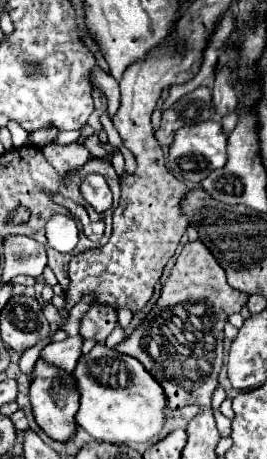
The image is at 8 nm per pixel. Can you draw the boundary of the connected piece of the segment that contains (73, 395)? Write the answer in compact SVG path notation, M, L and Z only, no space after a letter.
M41 361L35 363L35 381L31 383L31 405L37 425L59 443L67 443L75 437L77 421L75 413L79 407L79 389L75 389L75 379L71 373L63 373L61 369L51 369L51 365L43 365Z

